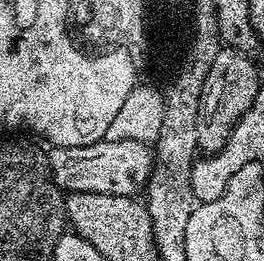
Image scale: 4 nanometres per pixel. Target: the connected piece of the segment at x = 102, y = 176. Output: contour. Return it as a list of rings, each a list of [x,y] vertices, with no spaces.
[[[94,139],[90,145],[67,145],[54,148],[48,154],[49,172],[53,181],[66,194],[75,192],[103,192],[107,195],[132,197],[136,189],[146,184],[149,174],[155,168],[155,157],[150,146],[143,141],[111,141],[108,139]]]

